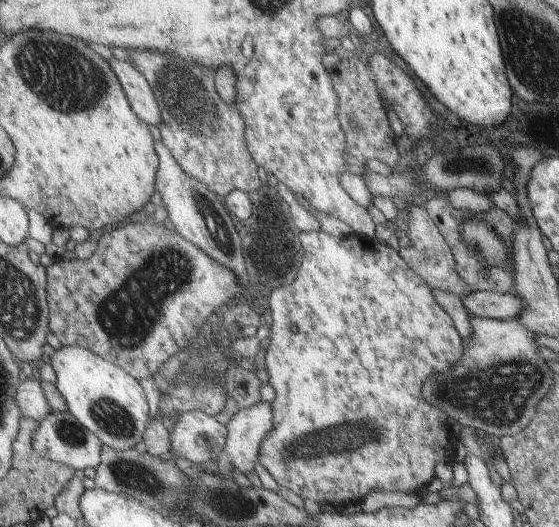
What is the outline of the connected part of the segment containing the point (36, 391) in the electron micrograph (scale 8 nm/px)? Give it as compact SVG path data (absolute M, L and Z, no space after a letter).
M36 375L23 378L17 386L16 400L22 417L38 422L53 411L45 395L42 382Z

